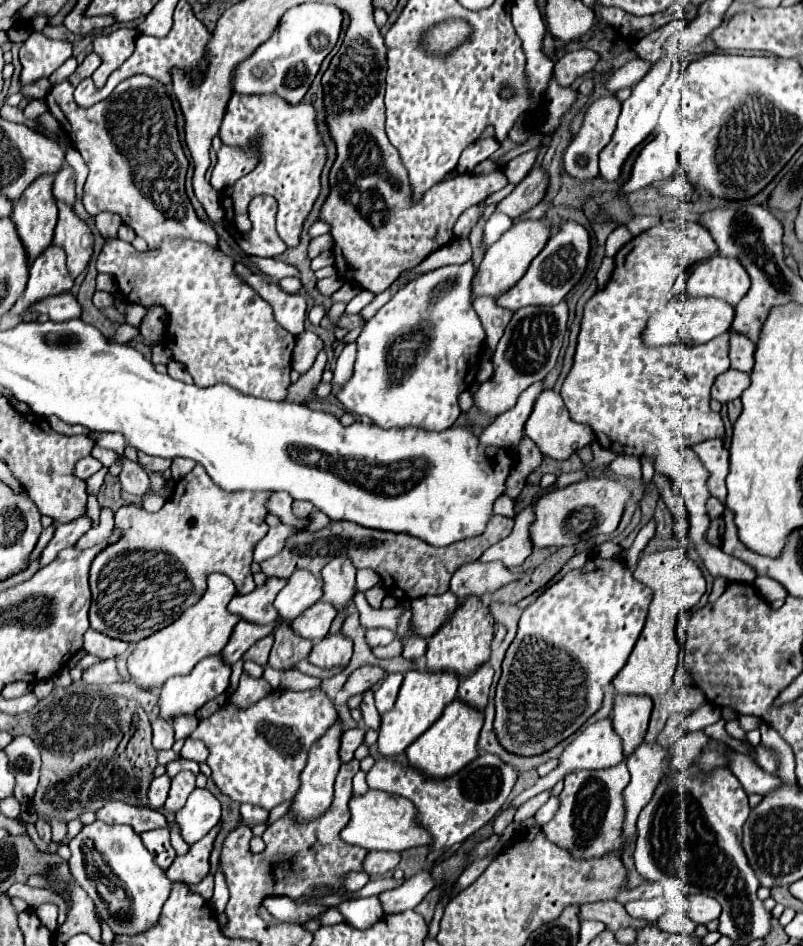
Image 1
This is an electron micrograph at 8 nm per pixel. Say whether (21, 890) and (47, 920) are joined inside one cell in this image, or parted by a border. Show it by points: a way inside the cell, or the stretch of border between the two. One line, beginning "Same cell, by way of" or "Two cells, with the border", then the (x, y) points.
Two cells, with the border (34, 911), (44, 902), (54, 902), (59, 908), (57, 919), (59, 928)

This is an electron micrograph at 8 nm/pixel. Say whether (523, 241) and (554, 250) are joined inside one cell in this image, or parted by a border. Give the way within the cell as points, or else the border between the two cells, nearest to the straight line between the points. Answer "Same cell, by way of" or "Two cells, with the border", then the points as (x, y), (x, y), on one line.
Two cells, with the border (496, 299), (500, 297), (500, 294), (511, 290), (512, 286), (515, 286), (524, 277), (524, 274), (527, 274), (532, 260), (544, 249), (554, 230)

